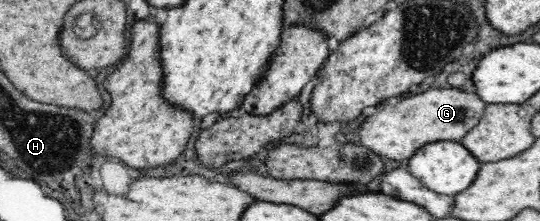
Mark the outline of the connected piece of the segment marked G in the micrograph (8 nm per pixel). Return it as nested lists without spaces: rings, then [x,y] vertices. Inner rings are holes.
[[[430,87],[417,94],[419,96],[401,98],[392,108],[381,102],[382,110],[367,117],[360,126],[358,130],[360,143],[376,155],[407,162],[415,154],[415,150],[425,144],[461,141],[461,138],[481,120],[487,106],[487,103],[483,102],[477,94],[465,94],[465,92],[459,92],[459,89]],[[411,98],[419,98],[419,104],[411,102]],[[411,106],[413,106],[413,112],[411,112]]]

